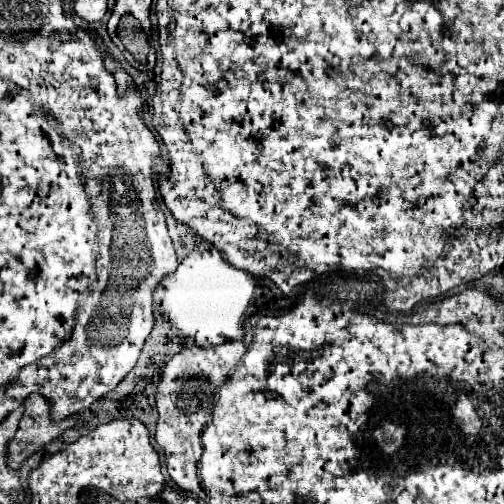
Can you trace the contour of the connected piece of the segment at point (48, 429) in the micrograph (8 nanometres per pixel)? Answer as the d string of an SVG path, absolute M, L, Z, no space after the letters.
M30 394L24 400L24 414L20 418L18 430L14 438L8 442L8 468L18 470L20 464L38 452L44 444L58 438L64 430L74 426L74 418L66 418L62 422L50 420L48 400L40 394Z

